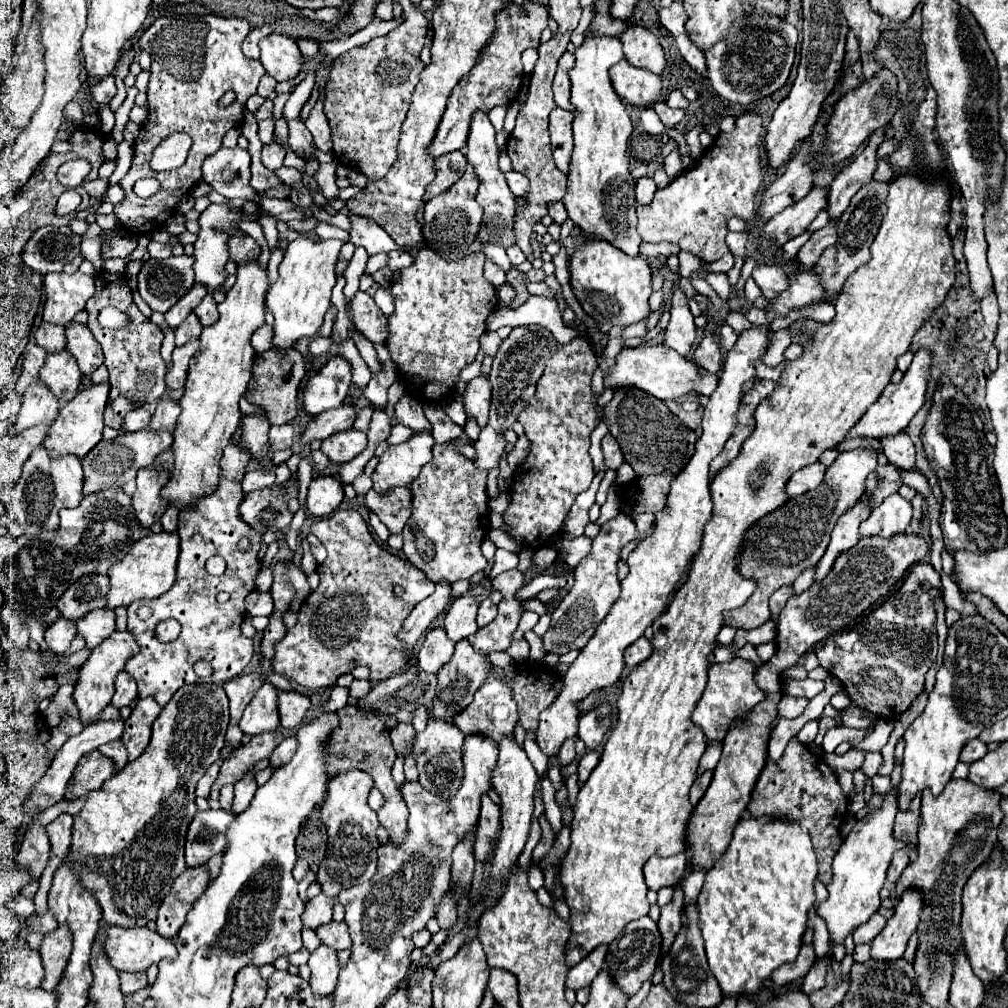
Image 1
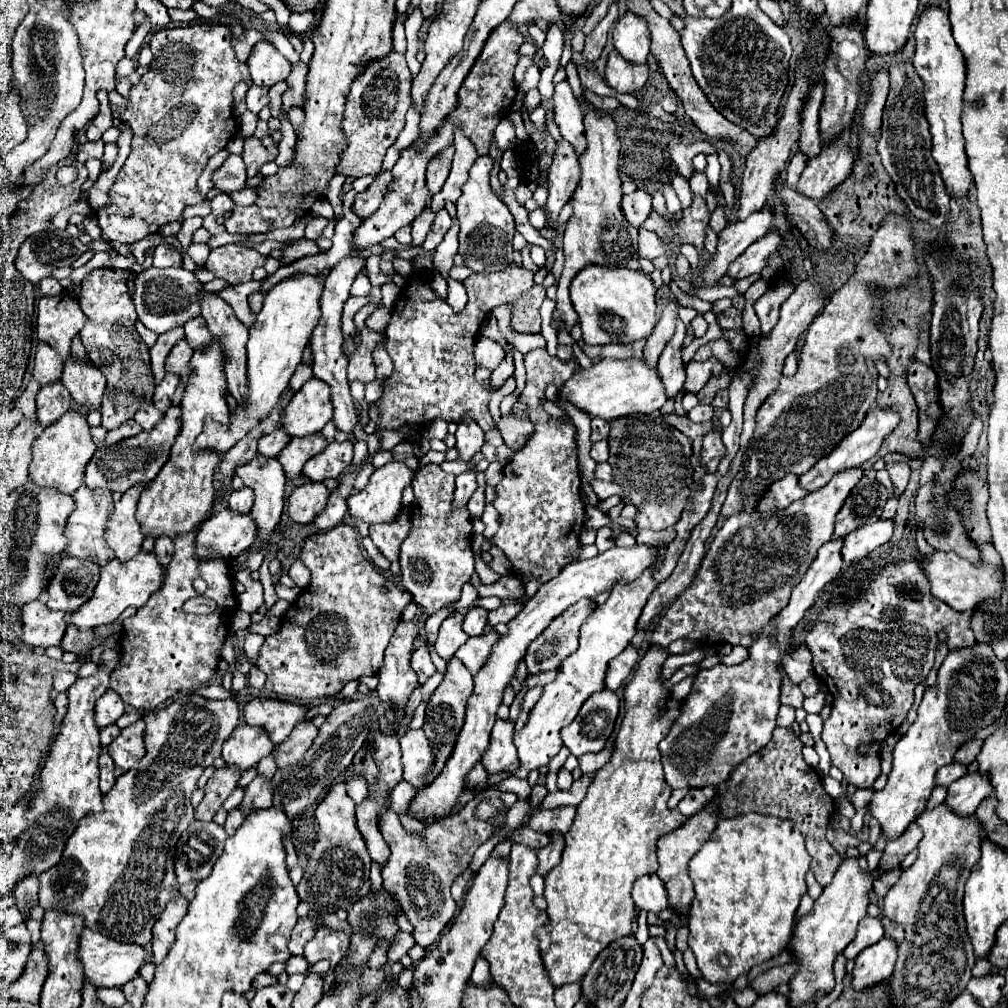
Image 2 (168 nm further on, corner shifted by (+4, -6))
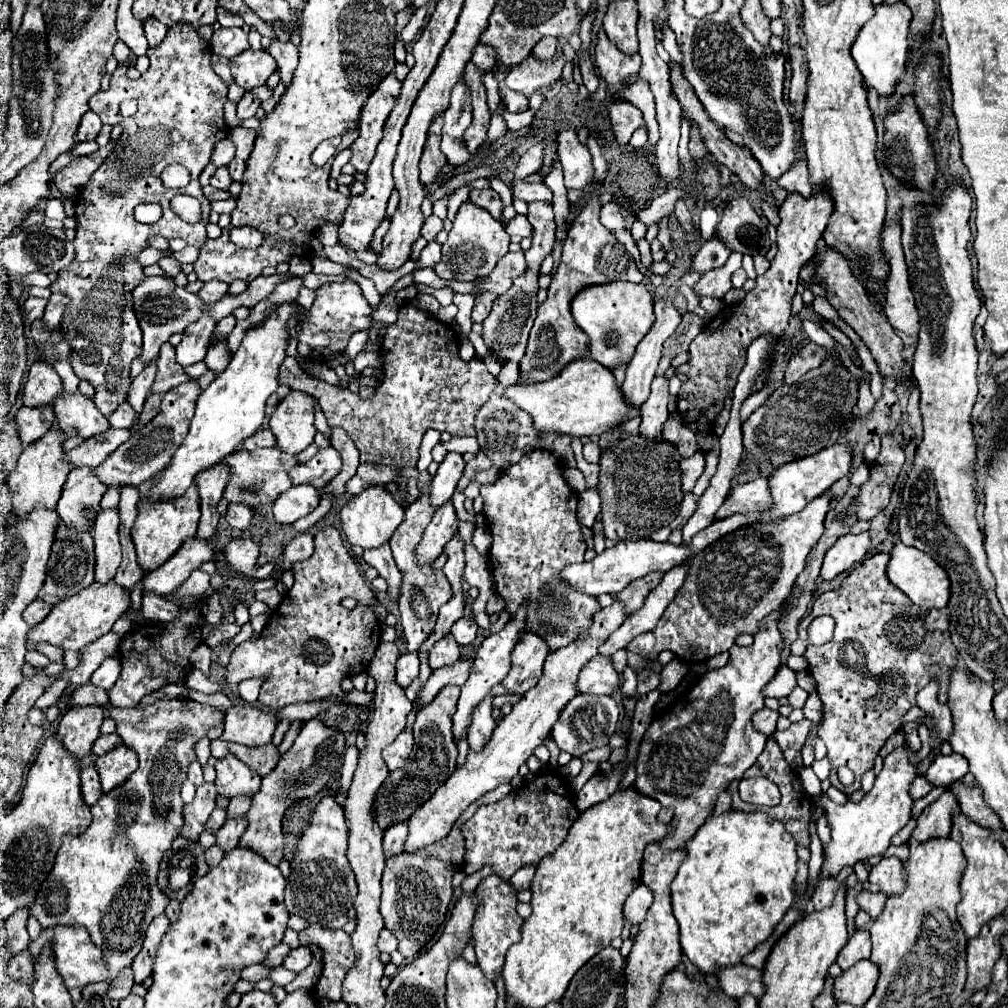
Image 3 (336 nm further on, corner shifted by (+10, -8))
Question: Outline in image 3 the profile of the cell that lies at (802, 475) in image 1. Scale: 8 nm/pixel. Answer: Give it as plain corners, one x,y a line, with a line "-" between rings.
757,478
745,484
737,484
731,488
723,506
715,512
715,518
725,518
735,512
753,512
753,510
769,510
771,508
771,494
767,478

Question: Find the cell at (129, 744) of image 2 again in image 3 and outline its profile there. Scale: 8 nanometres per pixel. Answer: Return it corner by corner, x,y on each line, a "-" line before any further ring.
117,746
113,752
97,758
97,772
101,776
103,794
111,792
119,784
123,784
137,768
137,754
127,746

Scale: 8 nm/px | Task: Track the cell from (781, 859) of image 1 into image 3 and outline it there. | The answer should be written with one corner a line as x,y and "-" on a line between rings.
729,810
719,816
709,816
695,836
685,844
685,860
671,882
673,914
681,928
683,954
707,974
715,974
723,966
739,964
741,958
765,942
785,912
793,906
793,884
797,872
795,840
785,830
785,824
771,818
763,810

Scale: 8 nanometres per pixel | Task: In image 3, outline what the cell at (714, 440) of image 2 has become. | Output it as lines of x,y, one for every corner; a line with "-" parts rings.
697,450
691,458
685,458
679,462
679,470
681,470
681,484
683,484
683,492
691,492
697,478
703,474
705,470
705,458
703,452

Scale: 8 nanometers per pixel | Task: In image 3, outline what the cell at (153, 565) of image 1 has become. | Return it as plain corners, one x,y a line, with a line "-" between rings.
113,580
109,584
93,582
79,594
57,602
53,606
53,610
49,612
49,616
43,622
39,622
35,628
29,630
27,644
33,646
39,642
47,642
47,644
59,646
63,650
83,650
87,644
95,642
103,634
111,632
111,626
123,614
123,610
127,610
127,606
129,606
127,592
121,586
117,586

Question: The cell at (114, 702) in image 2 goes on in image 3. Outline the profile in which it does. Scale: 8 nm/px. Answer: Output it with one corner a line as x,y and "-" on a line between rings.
79,706
67,710
57,728
57,740
63,748
83,760
91,754
93,742
99,738
99,728
105,718
105,710
101,706

